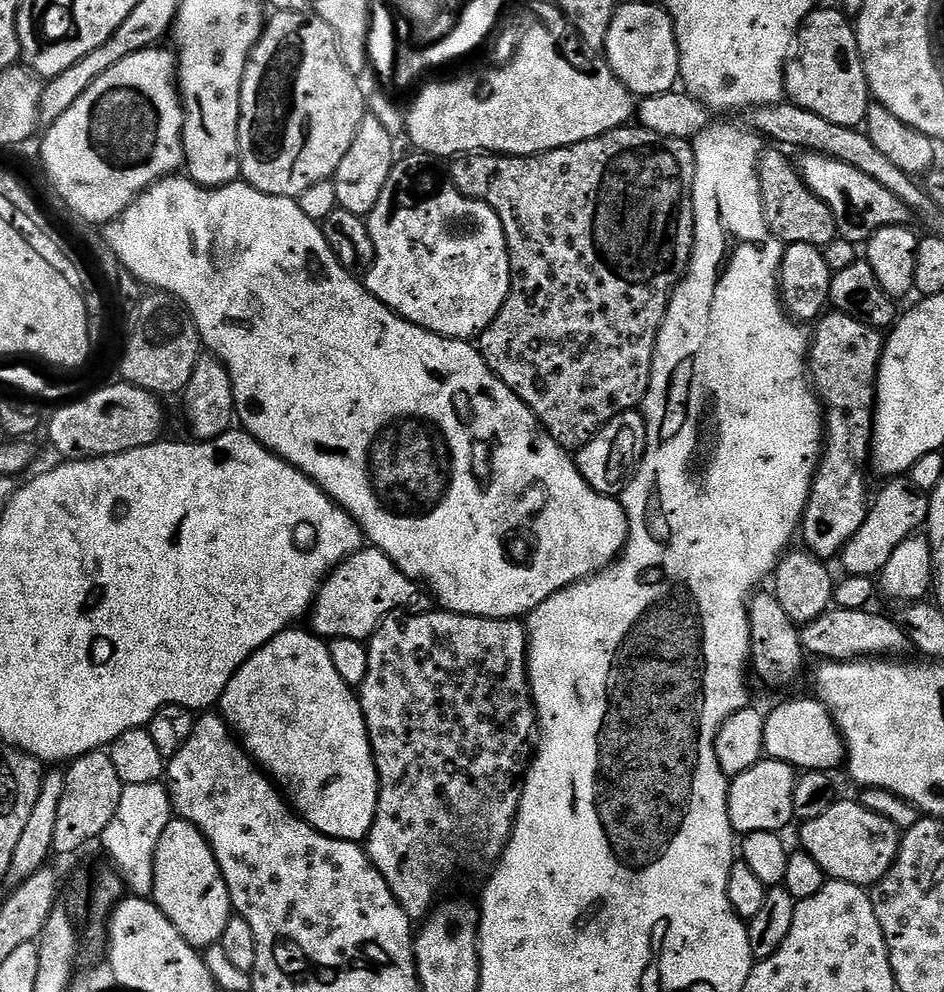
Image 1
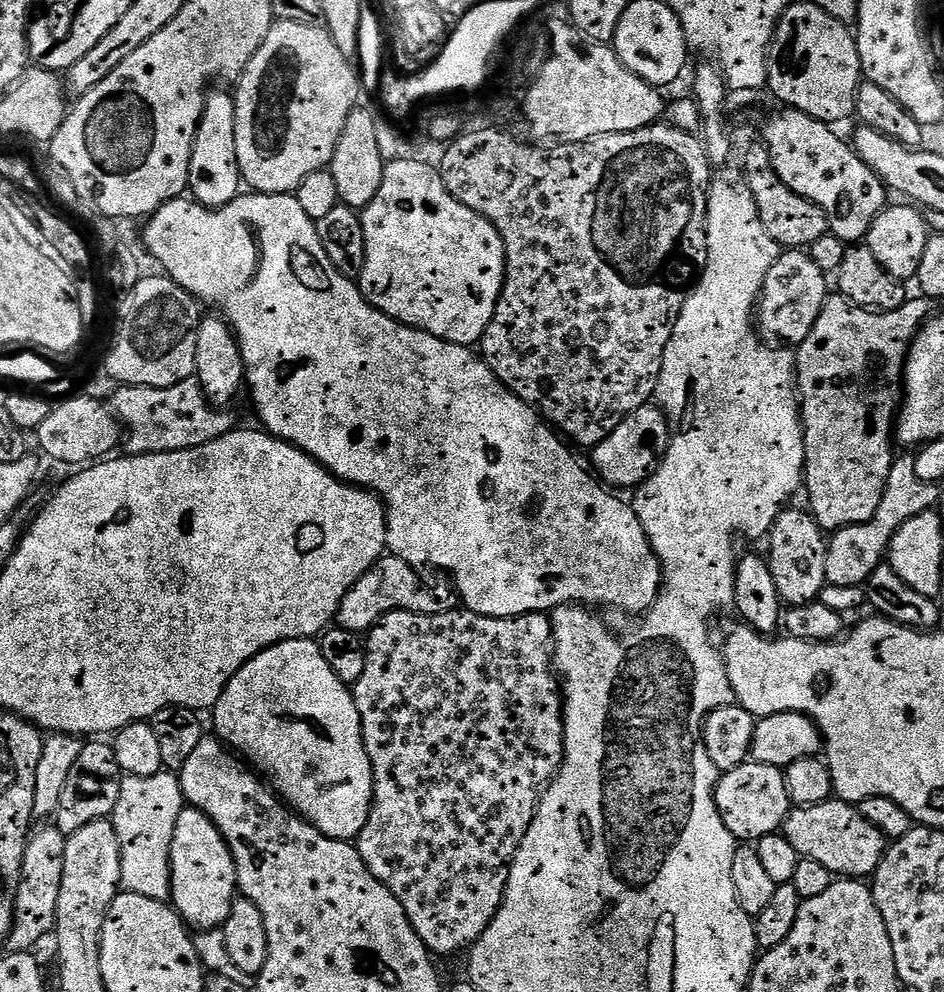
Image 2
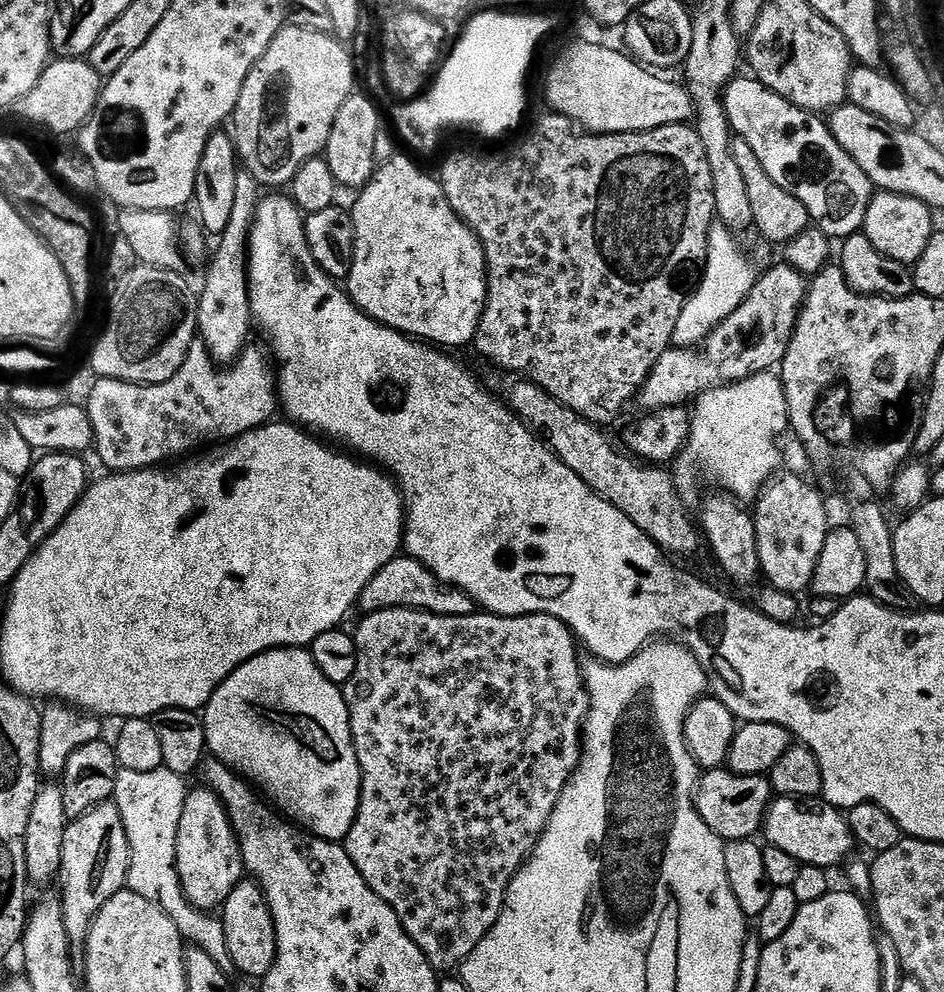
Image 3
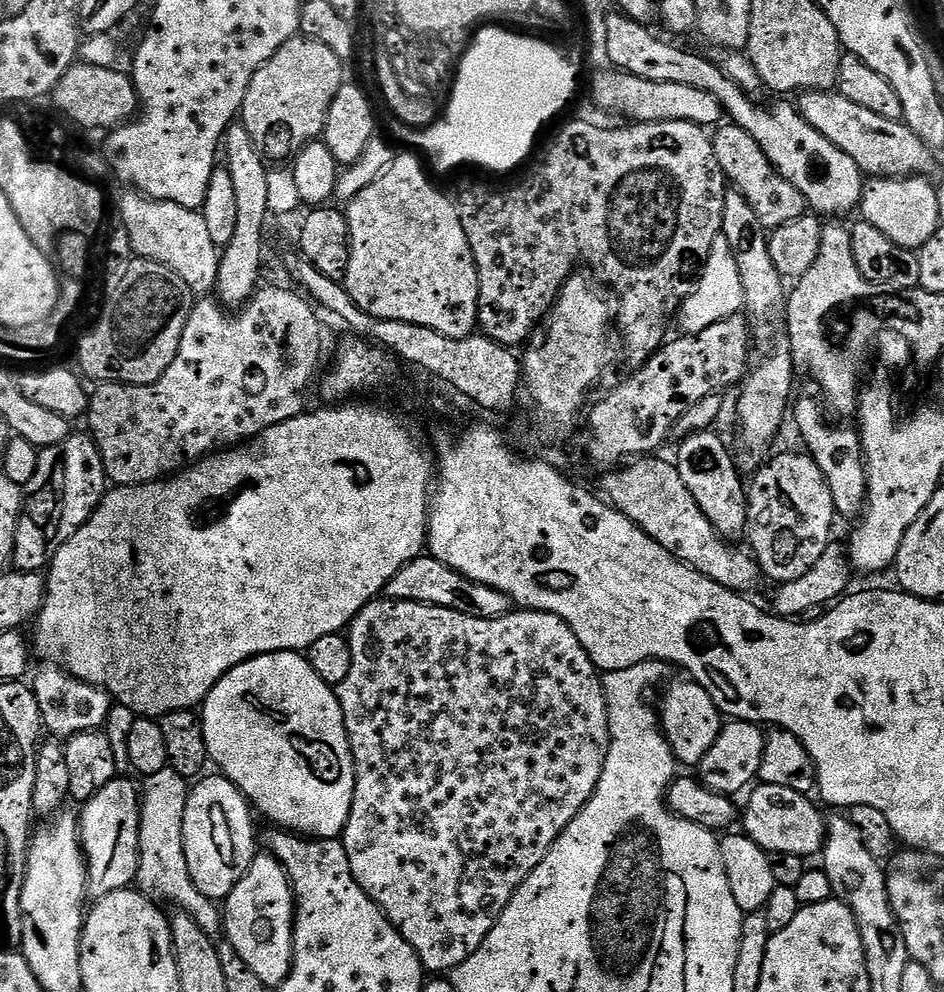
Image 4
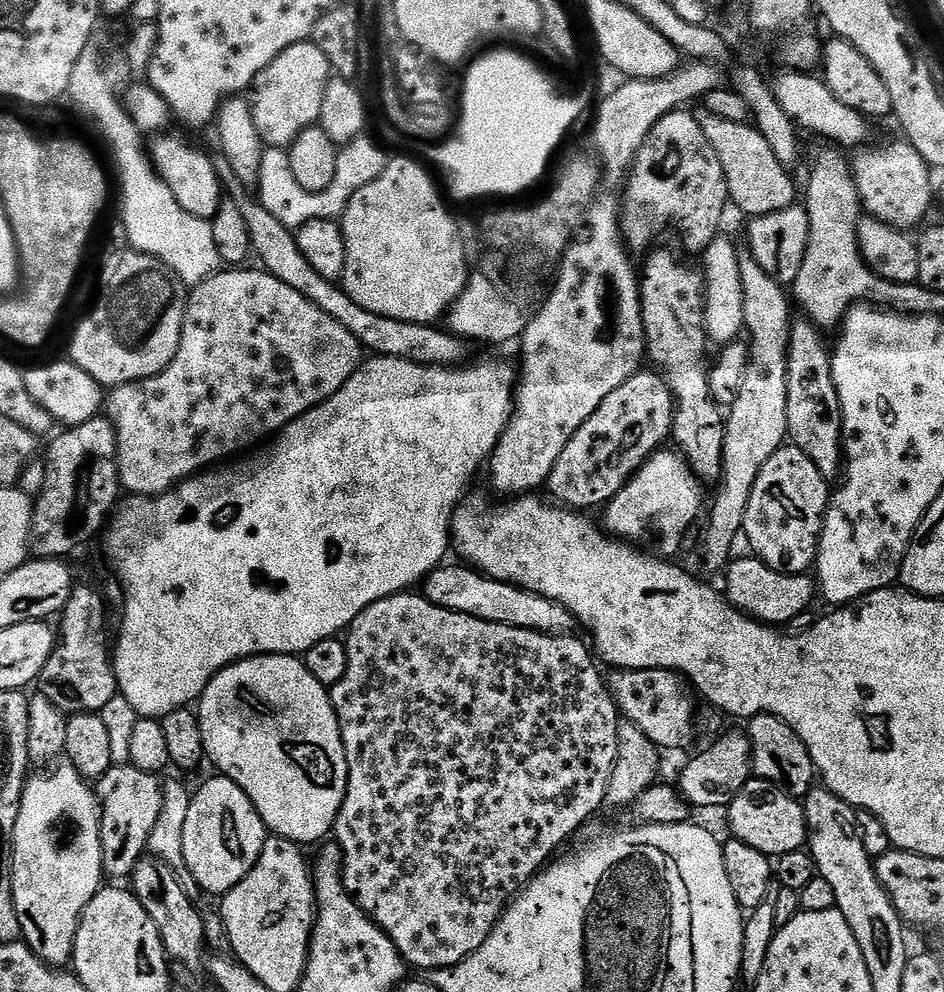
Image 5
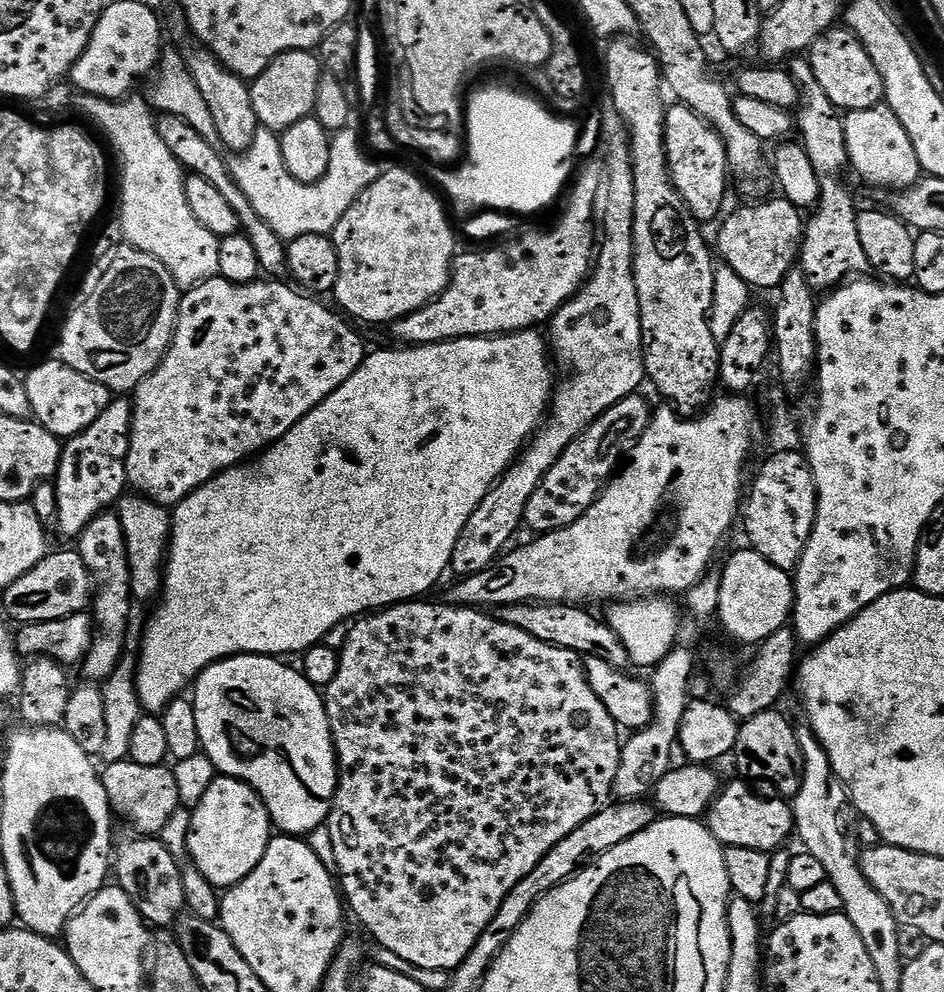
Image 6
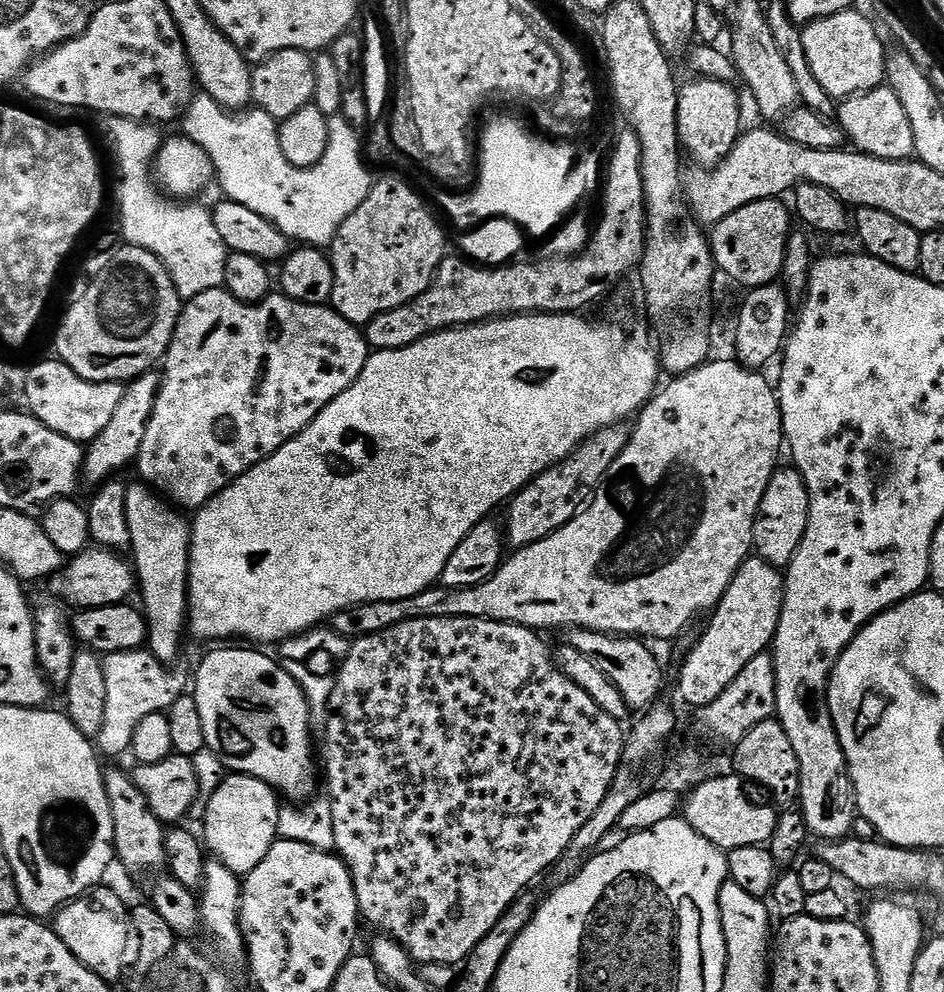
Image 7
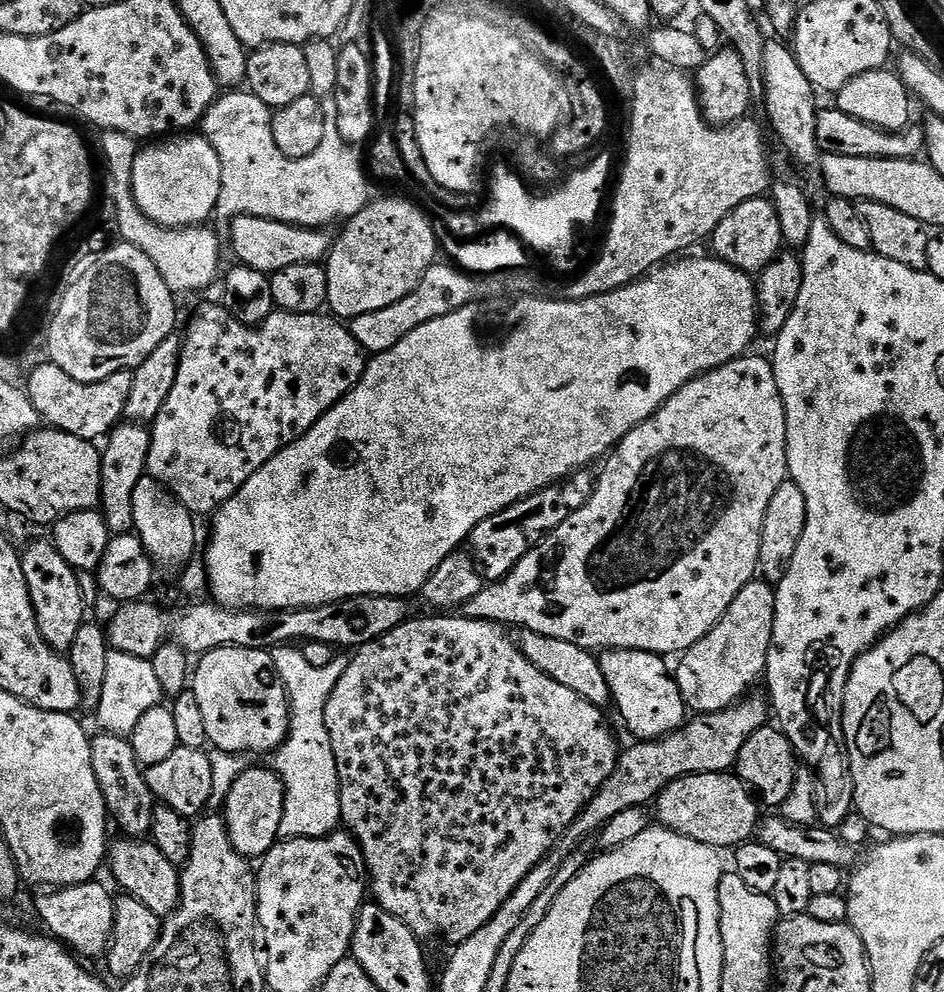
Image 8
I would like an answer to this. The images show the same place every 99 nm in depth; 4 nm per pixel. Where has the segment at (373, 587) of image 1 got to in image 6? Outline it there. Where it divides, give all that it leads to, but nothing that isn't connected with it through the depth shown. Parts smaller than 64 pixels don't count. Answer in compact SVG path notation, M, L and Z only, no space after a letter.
M507 604L499 609L498 619L514 626L518 630L526 630L538 642L550 642L550 646L562 646L566 650L579 652L581 657L597 656L610 666L624 670L630 661L626 654L626 646L614 634L614 630L603 619L588 613L589 609L575 604Z

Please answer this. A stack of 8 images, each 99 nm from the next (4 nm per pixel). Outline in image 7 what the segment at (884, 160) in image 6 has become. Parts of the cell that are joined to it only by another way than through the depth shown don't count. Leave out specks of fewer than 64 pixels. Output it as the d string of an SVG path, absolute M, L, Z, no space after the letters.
M890 87L872 88L869 92L859 92L857 96L839 101L838 123L851 147L868 156L883 160L907 160L916 151L910 118L906 118L906 110L902 110L898 94L894 94Z

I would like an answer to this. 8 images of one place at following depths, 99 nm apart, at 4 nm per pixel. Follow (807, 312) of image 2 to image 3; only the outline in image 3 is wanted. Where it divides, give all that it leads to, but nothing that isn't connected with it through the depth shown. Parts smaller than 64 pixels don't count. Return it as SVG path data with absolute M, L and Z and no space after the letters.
M787 262L779 263L757 275L756 285L748 297L698 346L670 347L658 362L654 362L654 370L650 370L650 378L646 378L638 397L644 412L679 408L701 392L757 376L759 372L775 369L784 361L808 296L809 281Z

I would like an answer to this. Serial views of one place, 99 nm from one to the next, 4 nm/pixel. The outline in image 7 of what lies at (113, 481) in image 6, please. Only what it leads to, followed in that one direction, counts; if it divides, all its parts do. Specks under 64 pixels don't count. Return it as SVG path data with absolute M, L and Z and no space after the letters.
M153 370L143 372L135 380L127 381L122 402L118 402L118 410L114 410L106 430L102 430L102 434L98 434L98 438L94 438L91 444L87 445L82 476L85 481L89 480L92 486L99 486L120 474L127 464L137 463L142 450L142 438L146 438L146 426L150 422L150 414L154 410L154 402L160 389L160 377L161 373Z

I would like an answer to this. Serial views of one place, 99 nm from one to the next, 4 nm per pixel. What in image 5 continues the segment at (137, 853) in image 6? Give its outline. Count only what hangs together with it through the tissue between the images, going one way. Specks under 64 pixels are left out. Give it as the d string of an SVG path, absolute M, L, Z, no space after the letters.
M145 855L136 863L136 868L132 871L130 888L138 898L138 902L142 902L146 914L150 914L154 926L158 926L158 934L169 957L192 972L198 971L199 968L201 971L206 964L203 928L205 913L196 909L197 901L188 896L186 890L182 890L182 882L178 882L174 870L170 870L166 862L156 859L155 856Z

